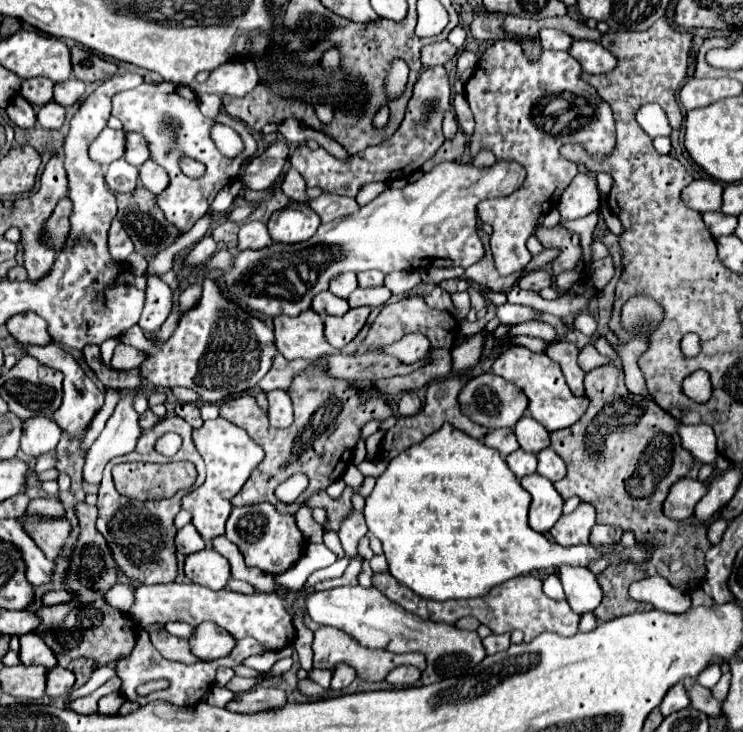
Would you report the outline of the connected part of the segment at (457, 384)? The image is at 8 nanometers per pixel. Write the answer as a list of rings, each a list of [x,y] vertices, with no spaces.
[[[449,374],[447,378],[441,378],[441,380],[431,382],[429,388],[427,388],[425,404],[423,404],[421,412],[417,412],[415,416],[409,416],[409,418],[403,418],[403,416],[397,418],[397,424],[395,424],[395,426],[387,432],[387,436],[385,436],[385,444],[381,446],[381,454],[375,456],[371,462],[365,462],[365,460],[363,460],[361,464],[357,464],[357,468],[361,470],[361,474],[363,474],[363,476],[375,476],[375,478],[381,476],[381,472],[385,472],[387,464],[389,464],[397,454],[401,454],[403,450],[407,450],[409,446],[413,446],[413,444],[417,444],[417,442],[423,442],[427,436],[431,436],[433,432],[437,432],[445,422],[449,422],[451,426],[455,426],[455,428],[467,432],[469,436],[473,436],[473,438],[477,438],[477,440],[483,440],[489,430],[487,430],[485,426],[473,424],[473,422],[467,420],[467,416],[461,414],[461,410],[459,410],[457,394],[461,392],[461,388],[463,388],[465,382],[467,382],[467,376],[465,376],[465,374]]]

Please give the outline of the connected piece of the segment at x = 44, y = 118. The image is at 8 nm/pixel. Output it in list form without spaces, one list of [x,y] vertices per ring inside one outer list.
[[[55,100],[47,102],[45,106],[37,108],[37,122],[41,128],[47,128],[47,130],[59,130],[63,126],[63,120],[65,120],[65,108],[61,104],[57,104]]]

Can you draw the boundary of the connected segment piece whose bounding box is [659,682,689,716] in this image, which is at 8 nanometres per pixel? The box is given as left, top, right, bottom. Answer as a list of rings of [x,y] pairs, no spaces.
[[[679,682],[679,684],[675,684],[675,688],[671,688],[671,692],[667,692],[667,696],[663,698],[663,704],[659,708],[661,708],[663,716],[669,716],[669,714],[683,710],[687,706],[689,706],[689,696],[687,696],[683,684]]]

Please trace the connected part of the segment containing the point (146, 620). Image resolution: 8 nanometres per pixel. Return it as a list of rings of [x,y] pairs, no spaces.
[[[163,584],[163,586],[135,586],[133,588],[133,596],[135,596],[135,602],[129,610],[131,618],[137,622],[139,628],[147,628],[151,624],[159,624],[159,626],[165,626],[167,622],[187,622],[187,624],[193,624],[193,626],[199,626],[203,622],[215,622],[217,626],[225,628],[233,638],[245,638],[245,636],[251,636],[255,638],[259,644],[265,646],[265,650],[281,650],[285,646],[289,646],[293,640],[295,640],[295,628],[293,628],[293,622],[291,622],[291,614],[287,612],[287,604],[291,604],[299,594],[295,592],[287,592],[285,598],[277,596],[277,594],[251,594],[251,596],[245,596],[245,594],[237,594],[237,592],[229,592],[229,590],[209,590],[205,586],[199,586],[199,584]]]

